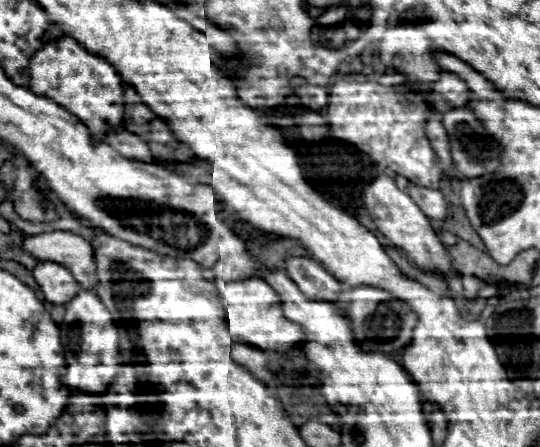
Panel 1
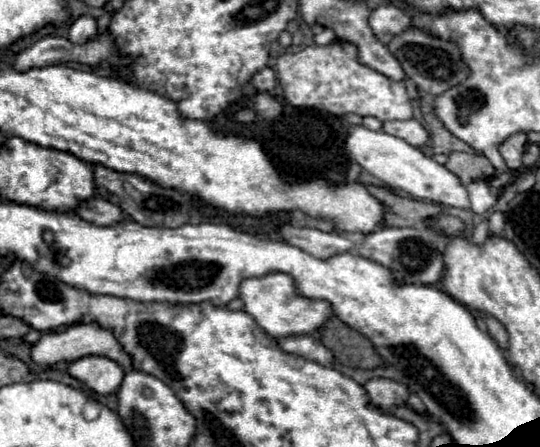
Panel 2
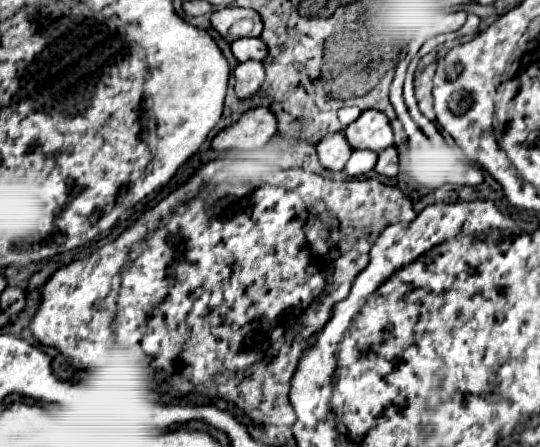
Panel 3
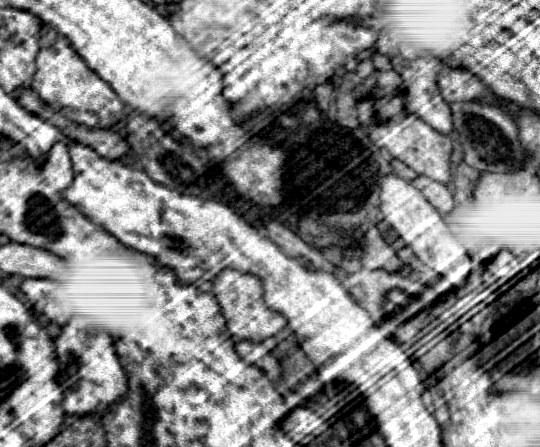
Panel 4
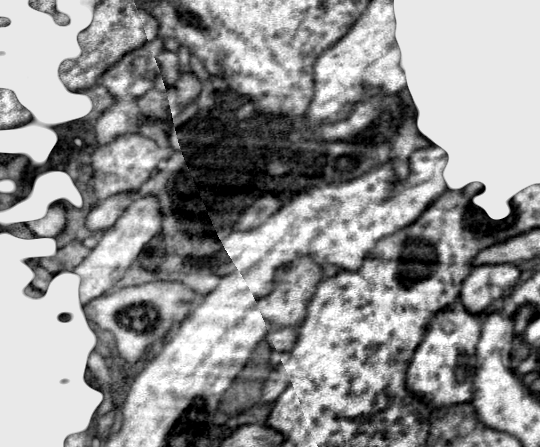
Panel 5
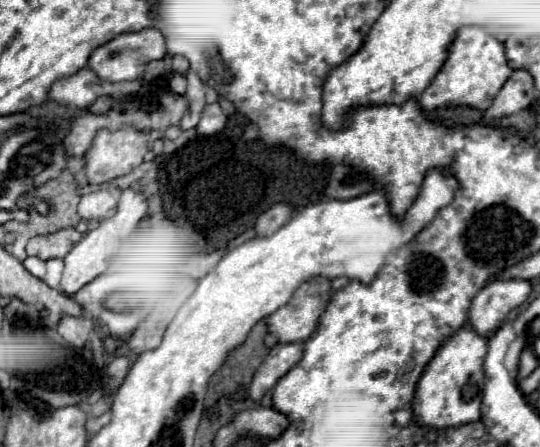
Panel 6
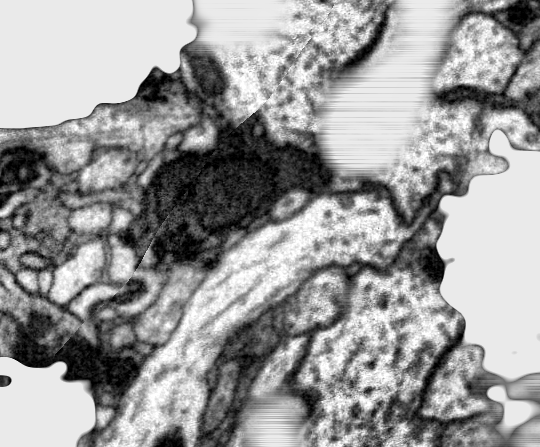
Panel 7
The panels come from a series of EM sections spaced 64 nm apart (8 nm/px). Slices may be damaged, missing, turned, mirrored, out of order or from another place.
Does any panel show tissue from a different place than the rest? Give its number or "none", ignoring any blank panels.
3

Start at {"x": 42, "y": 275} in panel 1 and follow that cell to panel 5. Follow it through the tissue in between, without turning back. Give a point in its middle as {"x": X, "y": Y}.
{"x": 486, "y": 284}

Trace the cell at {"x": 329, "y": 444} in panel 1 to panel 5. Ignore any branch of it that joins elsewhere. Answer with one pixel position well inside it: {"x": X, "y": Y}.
{"x": 248, "y": 442}

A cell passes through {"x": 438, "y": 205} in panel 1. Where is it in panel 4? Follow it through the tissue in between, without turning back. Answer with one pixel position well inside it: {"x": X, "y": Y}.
{"x": 436, "y": 193}

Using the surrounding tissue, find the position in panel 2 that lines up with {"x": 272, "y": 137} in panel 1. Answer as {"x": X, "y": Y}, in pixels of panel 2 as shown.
{"x": 234, "y": 130}

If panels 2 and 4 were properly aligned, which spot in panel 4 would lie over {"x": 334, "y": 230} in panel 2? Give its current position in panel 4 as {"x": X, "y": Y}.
{"x": 327, "y": 254}

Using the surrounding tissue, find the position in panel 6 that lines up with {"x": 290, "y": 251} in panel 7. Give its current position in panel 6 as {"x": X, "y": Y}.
{"x": 282, "y": 261}

